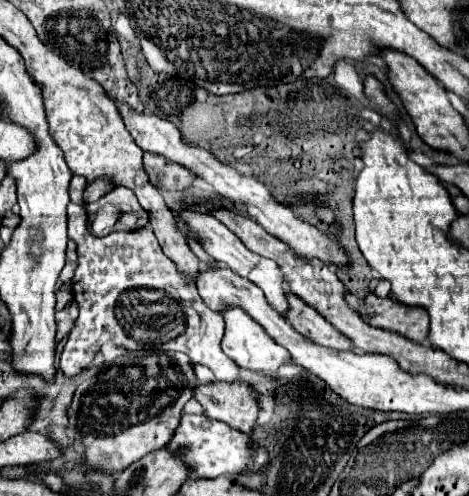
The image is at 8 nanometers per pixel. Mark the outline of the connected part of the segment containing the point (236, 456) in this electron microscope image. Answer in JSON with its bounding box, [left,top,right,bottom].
[166,414,268,478]

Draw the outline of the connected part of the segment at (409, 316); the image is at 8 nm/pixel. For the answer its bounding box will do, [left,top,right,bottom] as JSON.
[362,294,430,344]

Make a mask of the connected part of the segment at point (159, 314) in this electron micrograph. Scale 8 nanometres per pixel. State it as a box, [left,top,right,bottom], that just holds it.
[60,204,238,382]

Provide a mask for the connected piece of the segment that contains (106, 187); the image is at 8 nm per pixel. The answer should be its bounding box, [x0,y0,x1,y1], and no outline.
[84,180,114,202]

